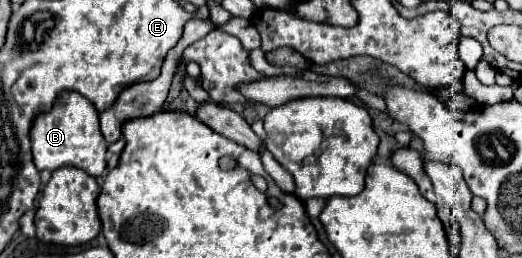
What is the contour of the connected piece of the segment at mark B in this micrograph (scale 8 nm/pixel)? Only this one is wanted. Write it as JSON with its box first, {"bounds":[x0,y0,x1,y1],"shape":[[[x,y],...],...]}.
{"bounds":[30,91,106,177],"shape":[[[64,91],[56,101],[52,103],[52,109],[46,113],[38,113],[34,117],[32,129],[30,129],[30,141],[32,141],[32,157],[34,165],[44,171],[56,171],[58,167],[72,165],[78,169],[84,169],[86,173],[98,177],[106,169],[106,141],[100,133],[98,125],[98,111],[96,107],[82,97],[76,91]]]}

